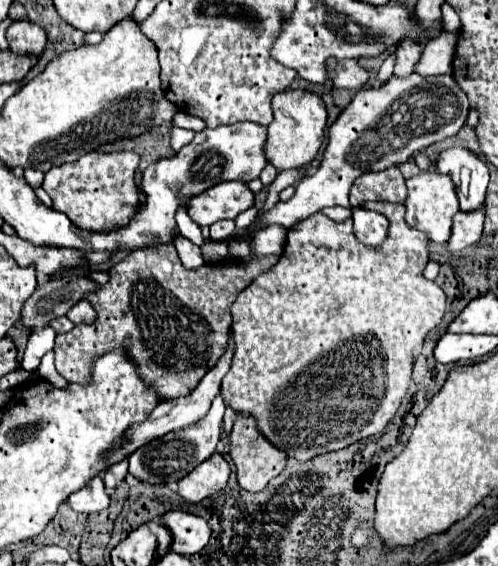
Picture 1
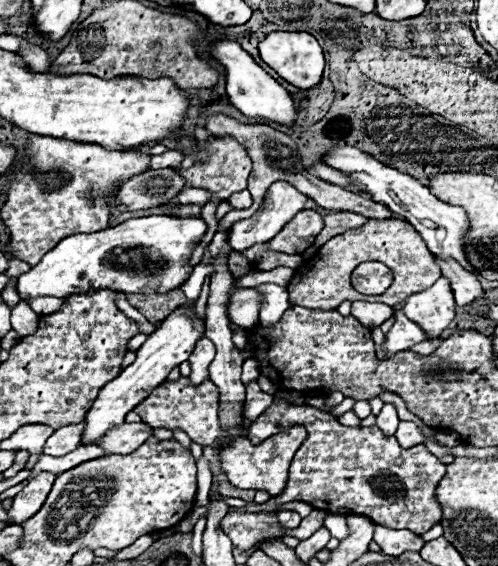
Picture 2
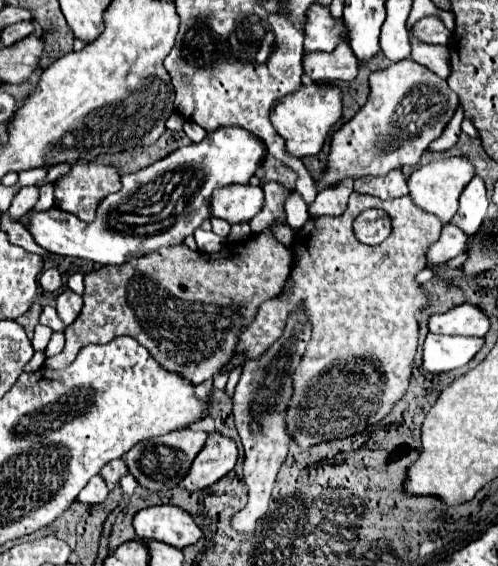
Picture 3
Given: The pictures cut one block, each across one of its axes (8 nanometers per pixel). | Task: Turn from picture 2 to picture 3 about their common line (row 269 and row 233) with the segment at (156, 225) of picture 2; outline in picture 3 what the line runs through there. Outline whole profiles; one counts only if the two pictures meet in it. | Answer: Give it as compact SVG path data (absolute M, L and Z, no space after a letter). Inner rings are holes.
M218 128L206 136L200 144L190 144L184 148L174 150L160 162L120 178L122 188L114 194L108 194L96 210L96 218L92 222L82 222L78 216L50 208L48 212L34 214L28 226L28 232L36 240L38 246L44 250L58 254L58 256L74 256L74 258L86 258L96 264L122 264L130 258L138 258L142 254L152 254L158 248L174 246L184 242L188 234L192 234L200 224L210 218L210 198L216 190L226 188L230 184L248 184L248 180L254 176L256 168L262 164L262 158L266 156L264 144L250 134L244 128Z

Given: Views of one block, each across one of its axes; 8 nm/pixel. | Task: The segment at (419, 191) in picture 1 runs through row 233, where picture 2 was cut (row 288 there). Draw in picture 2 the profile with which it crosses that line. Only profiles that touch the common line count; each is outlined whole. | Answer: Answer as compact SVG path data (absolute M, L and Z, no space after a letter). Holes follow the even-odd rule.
M440 276L430 288L422 292L414 292L406 298L402 312L420 324L430 338L438 338L440 332L454 318L454 296L450 290L450 282Z

